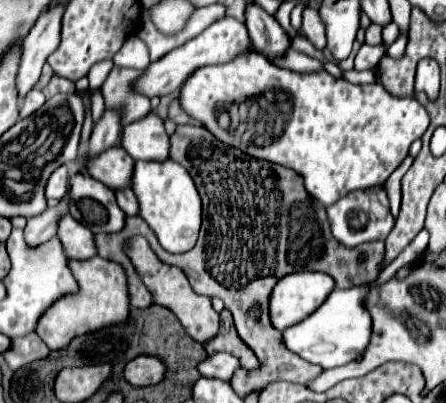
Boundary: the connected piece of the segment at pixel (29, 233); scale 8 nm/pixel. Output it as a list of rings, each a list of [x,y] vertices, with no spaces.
[[[67,197],[61,199],[61,203],[57,207],[49,207],[41,215],[31,217],[27,221],[27,227],[25,227],[27,245],[39,247],[39,245],[47,243],[49,239],[53,239],[53,235],[55,235],[55,215],[63,215],[63,213],[67,213]]]

